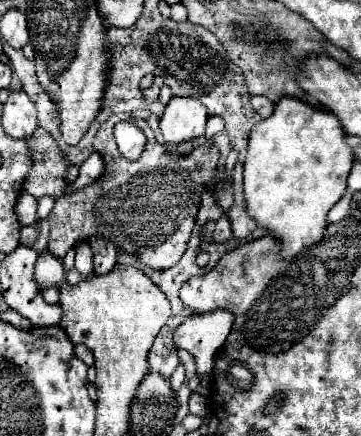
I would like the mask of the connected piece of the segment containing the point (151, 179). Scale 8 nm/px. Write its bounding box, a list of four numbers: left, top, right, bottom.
[24,113,232,271]

